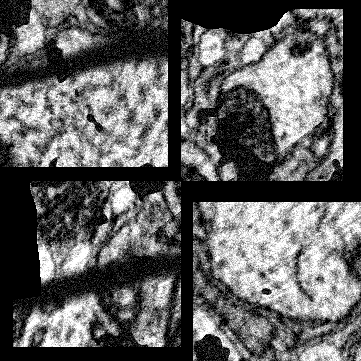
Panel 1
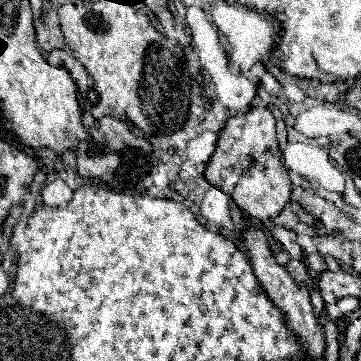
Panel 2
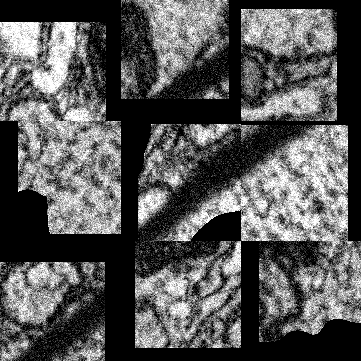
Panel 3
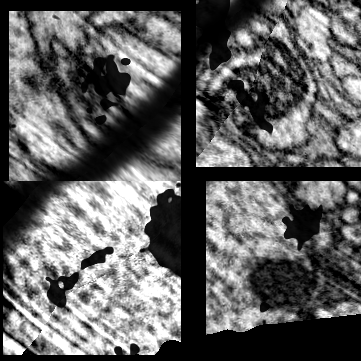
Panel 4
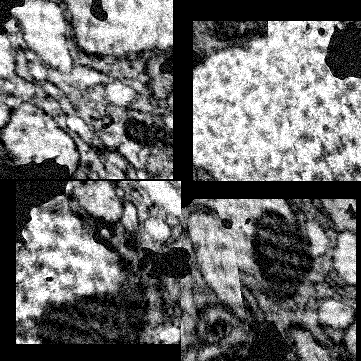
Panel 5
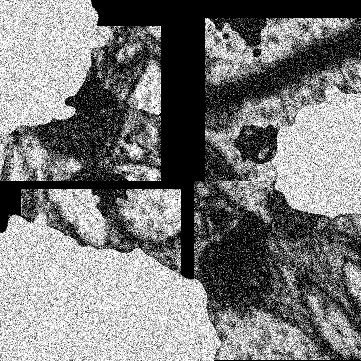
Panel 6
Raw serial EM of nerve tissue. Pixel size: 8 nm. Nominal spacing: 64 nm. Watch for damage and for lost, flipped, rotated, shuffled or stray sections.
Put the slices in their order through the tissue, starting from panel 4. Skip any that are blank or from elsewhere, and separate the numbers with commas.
4, 1, 2, 3, 5, 6

